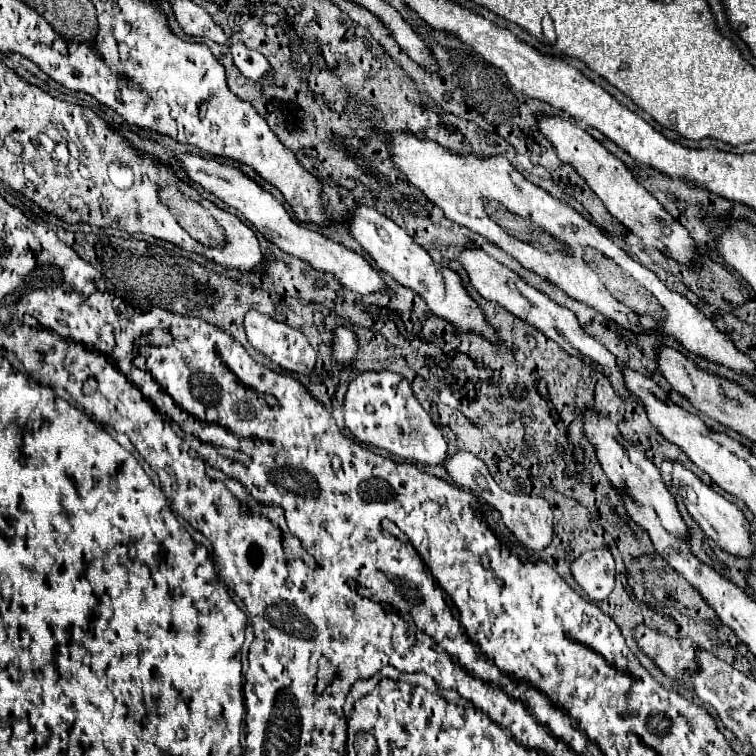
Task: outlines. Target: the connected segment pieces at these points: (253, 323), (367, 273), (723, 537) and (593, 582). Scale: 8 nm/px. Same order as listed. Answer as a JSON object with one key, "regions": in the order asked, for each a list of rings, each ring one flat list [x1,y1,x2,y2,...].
{"regions":[[[250,309,246,313,244,329,246,329,246,337,248,337,250,345,256,347,258,351,262,351,266,357,270,357,270,361,274,361,282,369,296,371,300,375,308,375,312,371,312,367,316,363,316,353,314,353,314,349,310,347,310,343,306,341,306,337,300,331,288,327,286,323,274,321,272,317,268,317,260,311,254,311,254,309]],[[178,153,178,159,182,161,188,177,198,183,200,187,204,187,208,193,216,195,218,199,222,199,228,207,236,209,240,215,244,215,248,219,248,223,252,223,252,227,262,233,270,243,274,243,276,247,280,247,284,253,290,253,306,263,310,263,314,269,318,271,326,271,338,277,338,281,350,289,356,291,360,295,368,295,368,293,376,293,376,291,386,291,386,285,382,281,382,277,378,275,378,271,374,271,370,267,370,263,350,251,348,247,344,247,342,243,336,243,328,237,324,237,318,231,312,231,310,227,296,223,288,211,284,209,284,205,280,201,276,201,268,191,264,191,254,179,250,179,248,175,244,175,240,169,218,163,214,159,204,159,198,155,188,155,188,153]],[[670,461,672,465,672,483,674,487,678,487,680,497,688,509,688,513,694,517,694,521,702,527,702,531,714,539,724,551,732,553,732,555,740,555,740,557,750,557,754,553,754,545,750,543,750,523,746,521,744,513,728,499,724,499,720,493,716,493,714,489,710,489,708,485,704,485,698,475,694,471,690,471,688,467,684,467,678,461]],[[608,547,598,551,588,551,572,563,572,575,586,595,594,601,602,601,614,589,614,559]]]}

